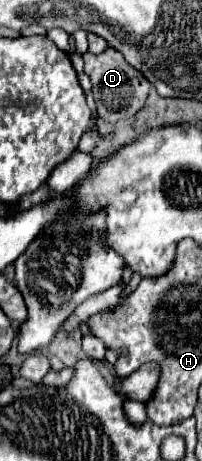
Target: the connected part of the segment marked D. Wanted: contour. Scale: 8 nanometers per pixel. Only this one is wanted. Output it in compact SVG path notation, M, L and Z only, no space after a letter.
M108 46L98 56L86 52L82 58L84 58L84 72L92 80L92 94L94 94L98 118L102 118L106 122L118 122L122 118L130 118L132 114L136 114L144 106L144 102L148 98L150 82L138 70L134 70L122 58L122 54L118 54L118 50Z

